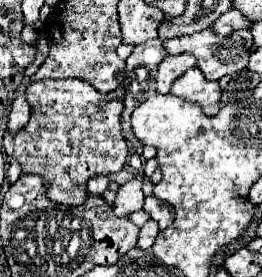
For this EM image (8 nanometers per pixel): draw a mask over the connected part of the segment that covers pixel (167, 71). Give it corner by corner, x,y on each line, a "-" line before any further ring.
190,54
168,56
166,60
162,60
162,64
158,66
158,74
156,74
156,92
168,94
172,82
180,78
188,68
194,68
194,66
196,66
196,58

